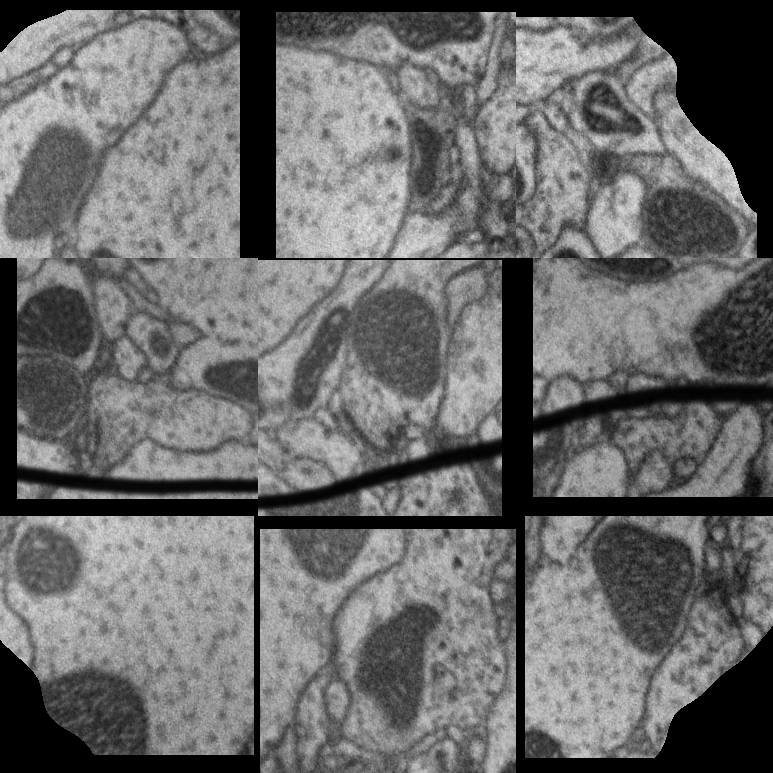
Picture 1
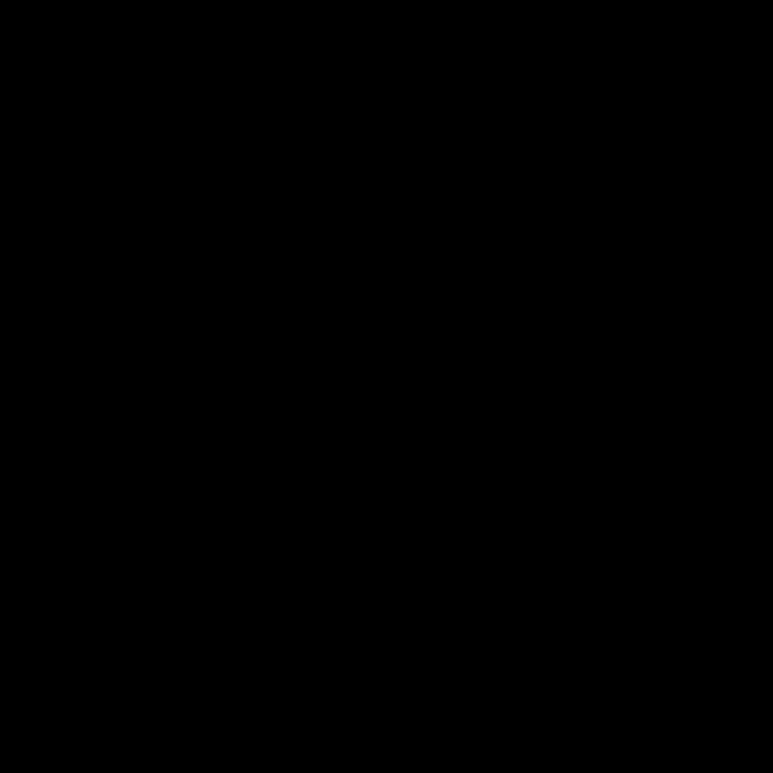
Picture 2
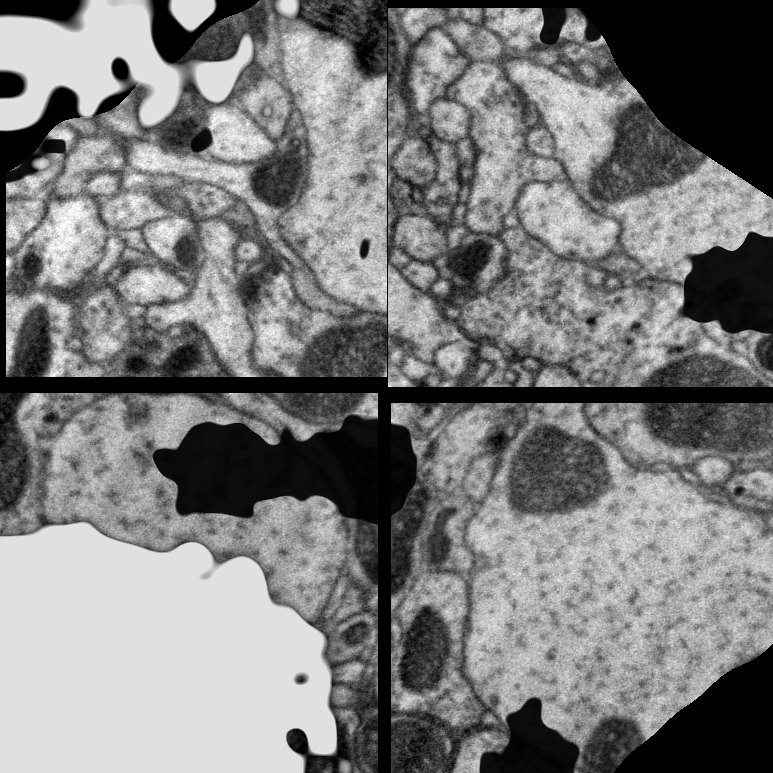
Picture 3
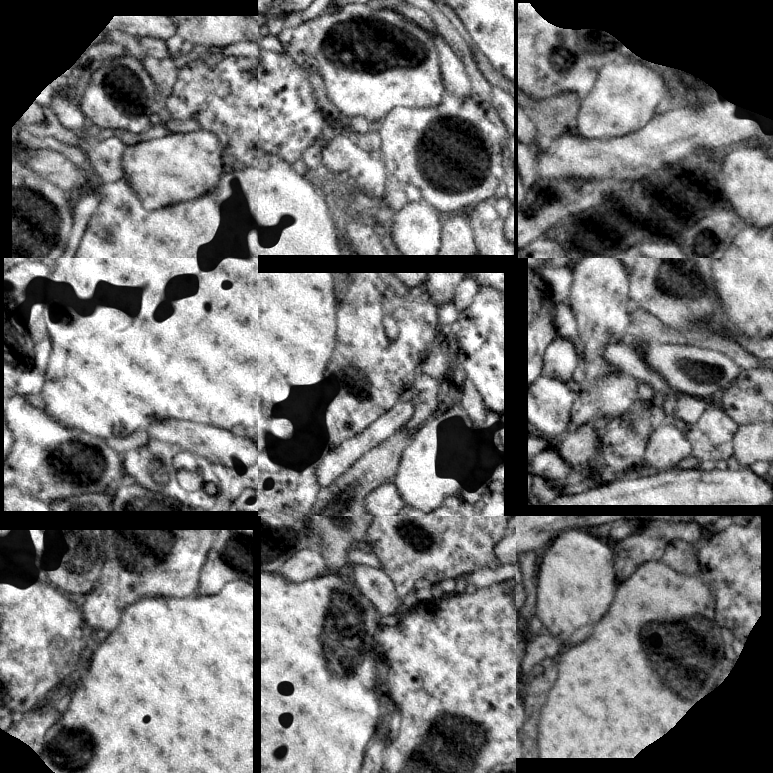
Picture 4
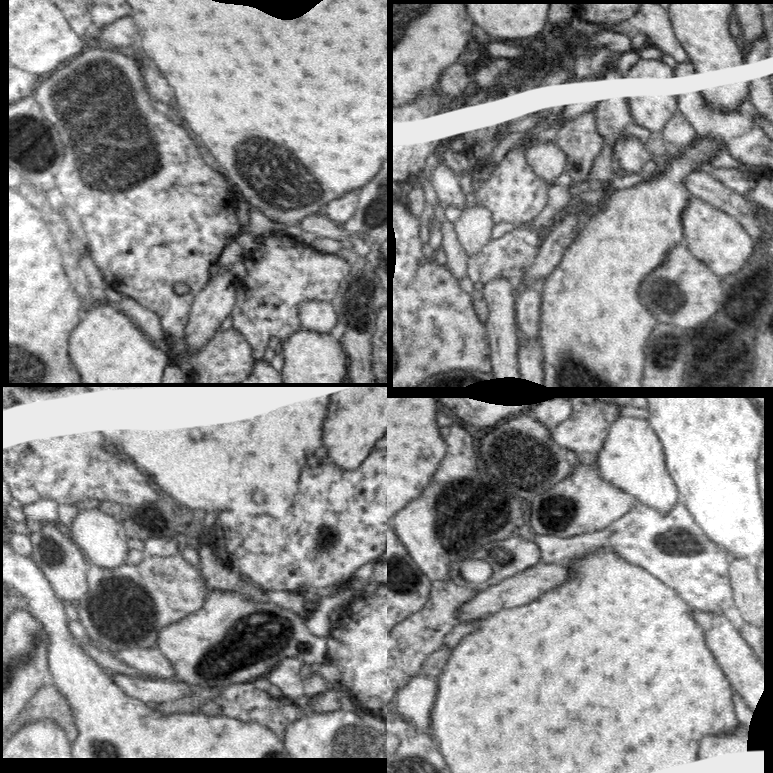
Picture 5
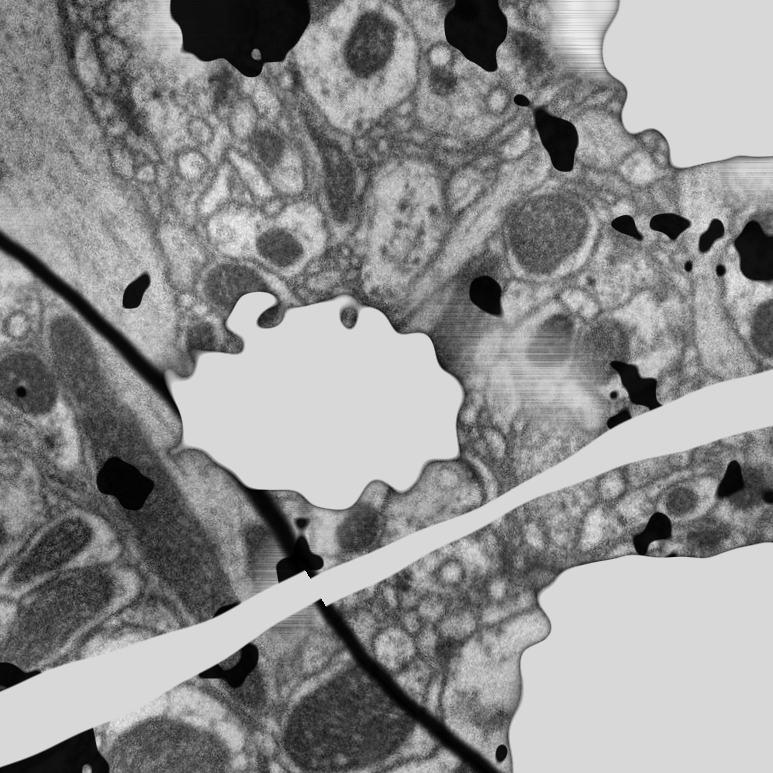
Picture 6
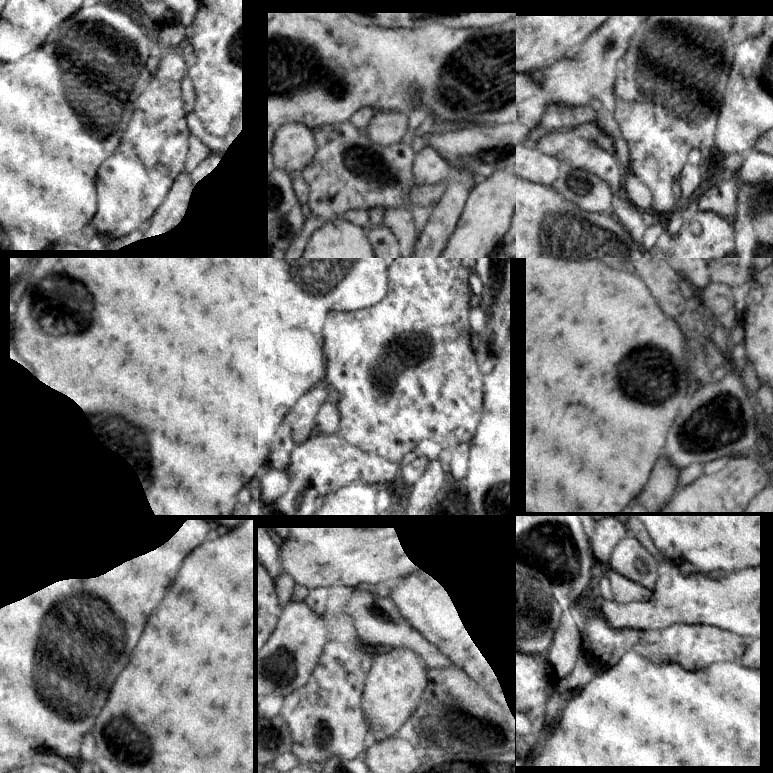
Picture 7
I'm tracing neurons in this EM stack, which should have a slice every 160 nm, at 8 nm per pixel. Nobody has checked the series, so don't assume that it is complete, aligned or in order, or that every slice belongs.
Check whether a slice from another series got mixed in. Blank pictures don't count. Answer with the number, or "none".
6

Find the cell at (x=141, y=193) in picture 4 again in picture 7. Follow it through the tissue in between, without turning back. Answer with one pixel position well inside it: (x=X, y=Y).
(x=32, y=672)

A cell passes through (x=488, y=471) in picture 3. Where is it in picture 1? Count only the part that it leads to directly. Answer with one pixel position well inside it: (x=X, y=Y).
(x=307, y=474)

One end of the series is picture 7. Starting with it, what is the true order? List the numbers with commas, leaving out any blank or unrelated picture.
7, 1, 3, 5, 4

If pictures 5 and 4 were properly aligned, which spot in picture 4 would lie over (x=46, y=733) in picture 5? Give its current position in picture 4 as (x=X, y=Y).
(x=596, y=102)

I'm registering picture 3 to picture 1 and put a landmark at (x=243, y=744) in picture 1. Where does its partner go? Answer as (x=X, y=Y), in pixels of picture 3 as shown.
(x=772, y=549)

